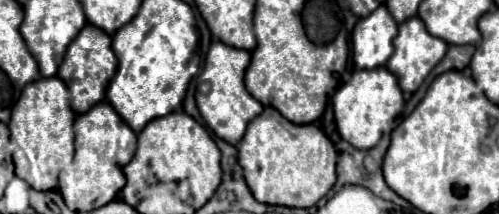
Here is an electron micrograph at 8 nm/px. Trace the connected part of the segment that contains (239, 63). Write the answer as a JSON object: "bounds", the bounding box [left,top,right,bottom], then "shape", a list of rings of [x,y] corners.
{"bounds":[196,39,264,145],"shape":[[[214,39],[206,55],[206,69],[202,69],[202,73],[198,75],[198,85],[196,85],[198,111],[204,123],[214,131],[214,135],[230,145],[236,145],[244,137],[248,121],[252,121],[264,109],[244,87],[244,73],[248,65],[250,65],[248,51],[234,49]]]}

